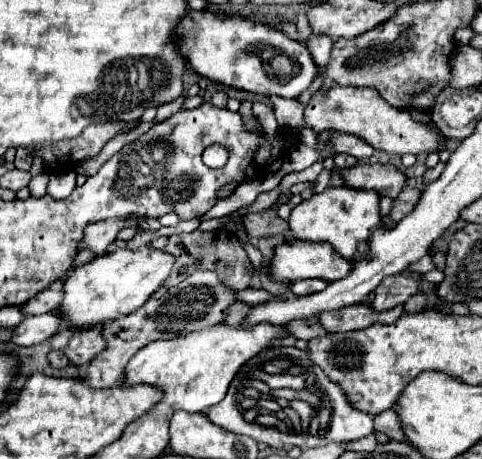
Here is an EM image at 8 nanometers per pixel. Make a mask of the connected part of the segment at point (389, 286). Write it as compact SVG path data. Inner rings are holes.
M396 273L386 279L376 287L376 297L372 301L372 307L376 311L384 311L396 305L404 305L412 295L420 291L420 281L414 277L408 277L406 273Z

